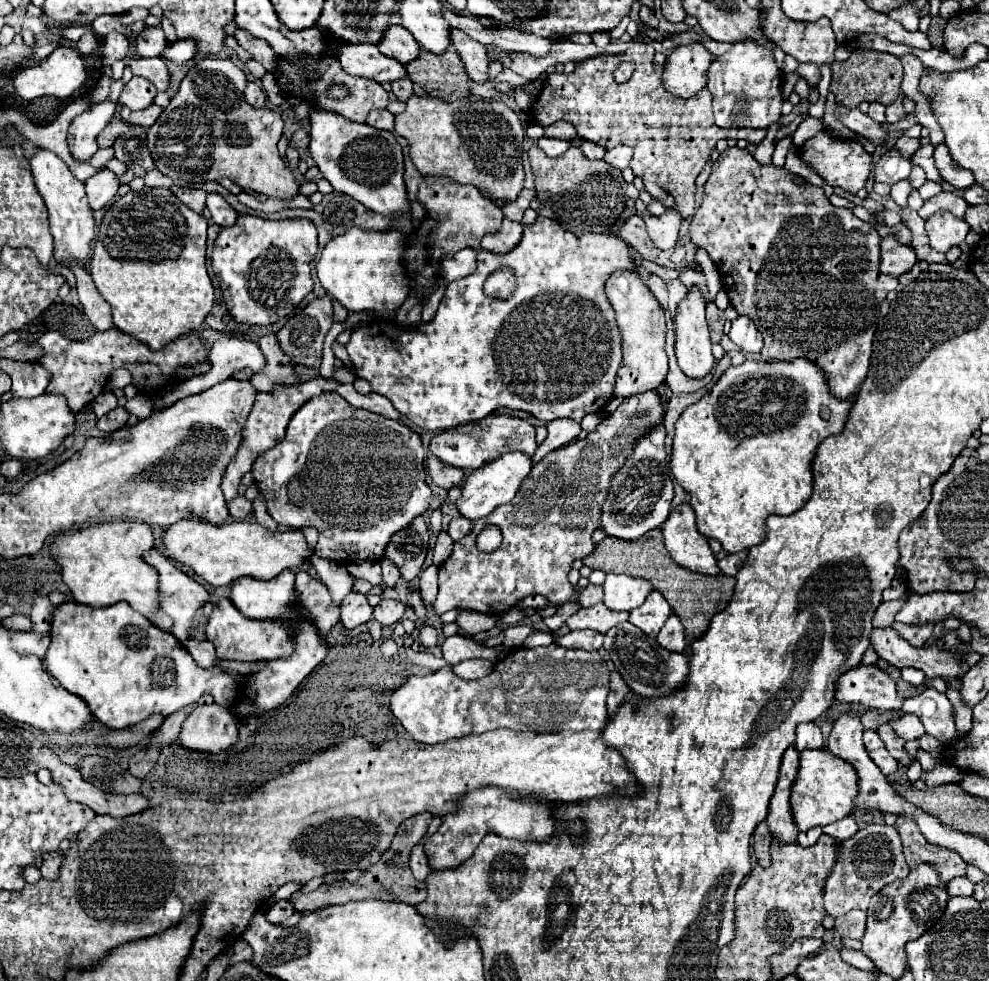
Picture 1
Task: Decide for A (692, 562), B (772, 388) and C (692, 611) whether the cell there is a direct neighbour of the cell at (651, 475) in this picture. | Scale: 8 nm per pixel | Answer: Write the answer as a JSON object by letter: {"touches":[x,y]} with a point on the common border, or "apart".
{"A":{"touches":[666,519]},"B":{"touches":[671,473]},"C":{"touches":[635,539]}}

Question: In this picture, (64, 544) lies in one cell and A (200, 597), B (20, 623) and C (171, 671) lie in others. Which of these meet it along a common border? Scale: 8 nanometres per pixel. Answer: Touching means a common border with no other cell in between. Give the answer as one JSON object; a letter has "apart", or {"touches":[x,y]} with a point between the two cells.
{"A":{"touches":[156,573]},"B":"apart","C":{"touches":[111,605]}}

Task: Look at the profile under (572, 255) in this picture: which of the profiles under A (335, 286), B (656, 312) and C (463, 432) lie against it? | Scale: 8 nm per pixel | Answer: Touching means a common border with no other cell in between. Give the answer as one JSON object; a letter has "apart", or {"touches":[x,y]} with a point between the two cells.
{"A":{"touches":[385,319]},"B":{"touches":[616,320]},"C":{"touches":[465,423]}}

